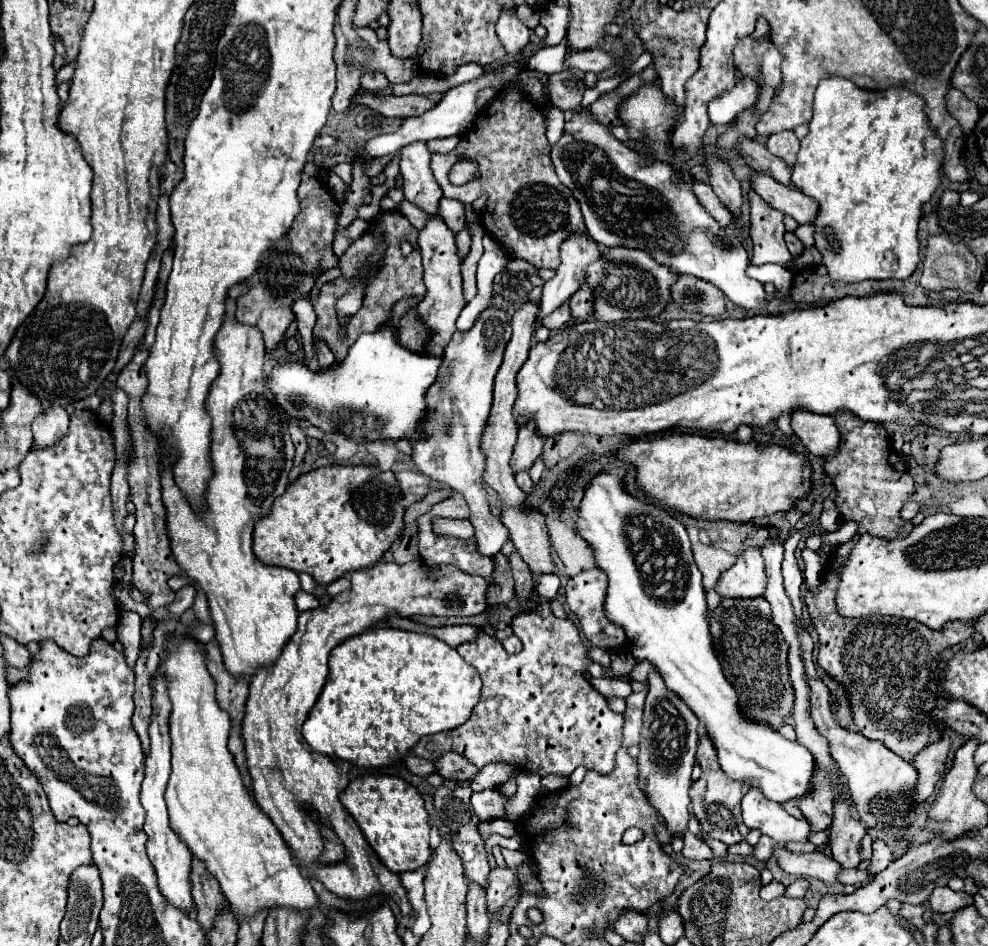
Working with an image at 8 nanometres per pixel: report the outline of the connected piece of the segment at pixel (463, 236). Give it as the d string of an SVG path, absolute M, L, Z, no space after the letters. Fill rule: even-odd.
M464 229L464 231L460 231L458 235L456 235L456 245L458 245L458 255L464 259L466 257L466 253L470 251L470 233L468 233L468 229Z

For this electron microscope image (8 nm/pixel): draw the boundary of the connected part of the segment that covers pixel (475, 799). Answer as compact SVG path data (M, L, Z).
M500 787L486 789L480 793L474 793L470 803L480 821L490 821L490 819L506 819L506 803L508 795L500 791Z

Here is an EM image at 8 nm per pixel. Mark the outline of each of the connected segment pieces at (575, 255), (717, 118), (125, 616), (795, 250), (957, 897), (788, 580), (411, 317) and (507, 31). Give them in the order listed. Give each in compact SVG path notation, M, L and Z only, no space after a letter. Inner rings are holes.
M584 235L568 237L560 247L560 267L556 269L556 277L544 283L544 293L538 303L536 327L542 327L542 319L566 303L578 287L586 283L586 267L600 259L600 251L596 241Z
M742 79L734 85L734 89L726 91L724 95L720 95L718 99L714 99L708 105L708 117L712 121L712 125L724 129L728 123L732 123L732 119L752 107L752 103L756 103L756 85L752 79Z
M122 611L118 621L118 641L124 645L126 663L130 669L136 665L140 651L140 615L134 611Z
M785 233L785 242L790 251L791 255L800 255L800 253L804 250L804 245L801 243L799 239L796 239L796 235L794 233Z
M936 887L928 897L928 903L934 913L952 913L966 907L970 895L966 891L952 891L950 887Z
M794 533L786 539L784 543L784 563L782 563L782 575L784 575L784 589L788 593L788 597L794 603L794 611L800 617L802 613L802 569L796 561L796 545L802 539L802 533Z
M410 309L404 315L404 319L400 321L400 325L398 325L398 341L400 341L400 345L404 345L408 351L420 353L420 351L424 351L426 339L428 339L428 331L416 319L416 313Z
M502 9L498 23L496 23L496 33L504 45L504 49L510 55L520 53L528 43L530 43L530 31L528 27L518 19L514 9Z

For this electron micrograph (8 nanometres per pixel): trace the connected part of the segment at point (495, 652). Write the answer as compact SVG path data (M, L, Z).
M544 601L536 609L524 611L514 617L512 629L524 645L518 655L506 653L502 643L498 643L496 637L488 637L486 633L480 633L476 641L462 643L456 649L470 665L478 669L484 683L482 697L464 725L452 731L442 731L424 737L418 747L414 747L416 755L424 759L436 759L446 751L456 751L468 761L472 761L478 769L494 761L508 761L542 777L548 773L570 775L580 765L598 773L612 773L616 767L616 751L622 745L624 715L614 713L608 707L608 699L586 681L584 673L592 659L588 657L588 649L582 643L574 621L568 617L558 619L552 613L550 603Z

